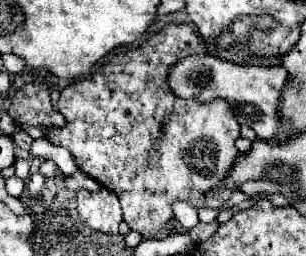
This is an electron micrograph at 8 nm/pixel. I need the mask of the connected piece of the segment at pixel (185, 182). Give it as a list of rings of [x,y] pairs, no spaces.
[[[239,18],[229,30],[225,30],[225,34],[221,34],[221,38],[217,38],[217,42],[205,42],[193,26],[171,22],[141,46],[117,52],[89,78],[77,80],[61,90],[57,110],[65,116],[67,124],[63,128],[47,128],[45,138],[53,146],[67,148],[81,172],[119,196],[119,202],[123,206],[123,220],[131,230],[141,232],[145,238],[163,238],[169,234],[165,222],[173,218],[173,200],[199,198],[203,192],[221,184],[239,154],[235,140],[239,138],[241,128],[233,114],[233,106],[229,106],[225,98],[215,98],[213,102],[177,98],[177,94],[169,90],[169,70],[187,56],[213,54],[215,50],[229,52],[233,46],[241,46],[241,42],[249,38],[249,30],[267,30],[273,26],[277,26],[273,18]]]

